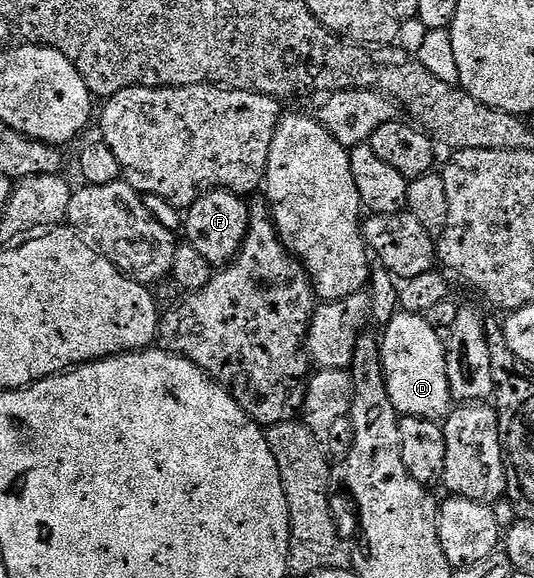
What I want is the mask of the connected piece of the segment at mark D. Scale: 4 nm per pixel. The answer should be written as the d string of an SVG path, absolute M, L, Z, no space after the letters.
M399 310L396 312L395 316L392 318L390 324L385 325L384 331L386 332L383 336L380 336L380 355L382 358L382 371L386 377L386 389L388 394L392 398L392 406L397 410L402 416L419 416L420 418L428 418L429 420L436 420L439 422L445 421L446 417L450 415L452 411L452 397L449 388L449 378L448 378L448 362L446 361L446 346L443 337L440 332L433 328L425 315L418 315L412 312L405 312Z

